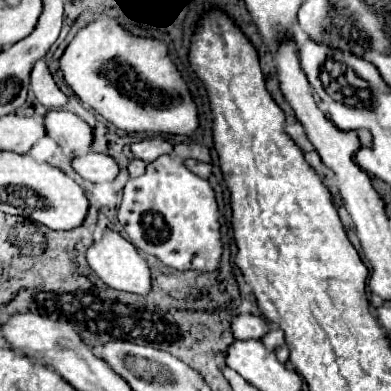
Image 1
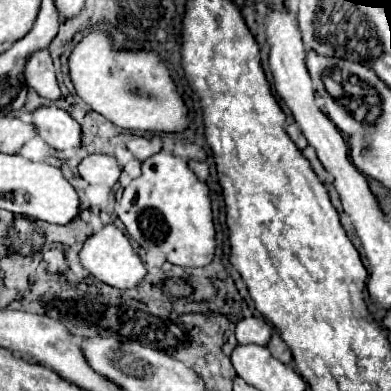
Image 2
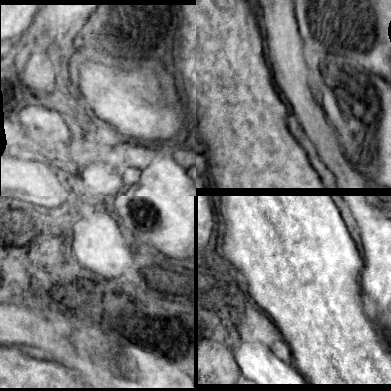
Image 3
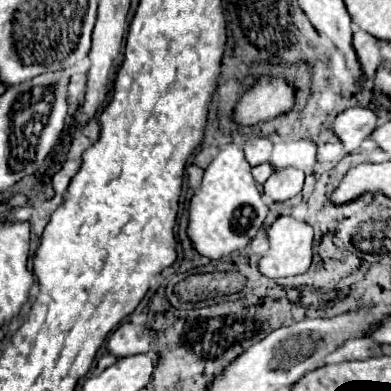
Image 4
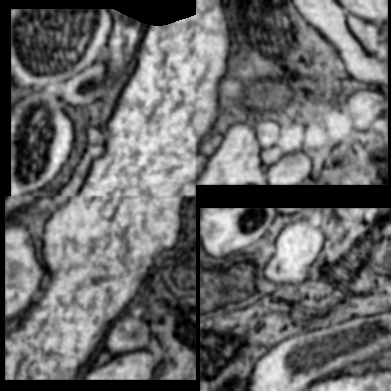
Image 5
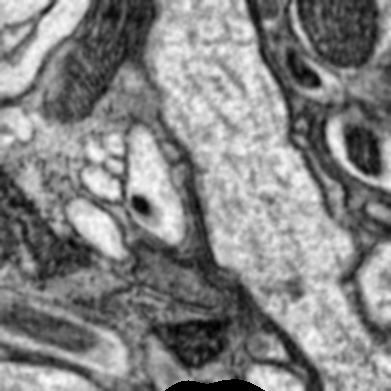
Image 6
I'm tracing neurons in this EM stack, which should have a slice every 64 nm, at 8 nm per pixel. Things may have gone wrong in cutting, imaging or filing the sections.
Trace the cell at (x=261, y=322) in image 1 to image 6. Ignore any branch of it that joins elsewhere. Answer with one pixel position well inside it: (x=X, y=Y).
(x=266, y=347)

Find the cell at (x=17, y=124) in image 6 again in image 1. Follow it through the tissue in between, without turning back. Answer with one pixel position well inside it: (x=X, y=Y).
(x=64, y=126)

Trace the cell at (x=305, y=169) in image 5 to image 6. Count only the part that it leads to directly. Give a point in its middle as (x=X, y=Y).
(x=103, y=186)

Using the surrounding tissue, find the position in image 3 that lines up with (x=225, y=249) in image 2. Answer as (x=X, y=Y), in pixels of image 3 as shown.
(x=227, y=240)

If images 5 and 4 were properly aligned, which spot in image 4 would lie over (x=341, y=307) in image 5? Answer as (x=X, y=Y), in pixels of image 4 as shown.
(x=339, y=291)

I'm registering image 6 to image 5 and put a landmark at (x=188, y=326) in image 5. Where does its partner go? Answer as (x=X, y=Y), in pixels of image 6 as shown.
(x=208, y=338)

